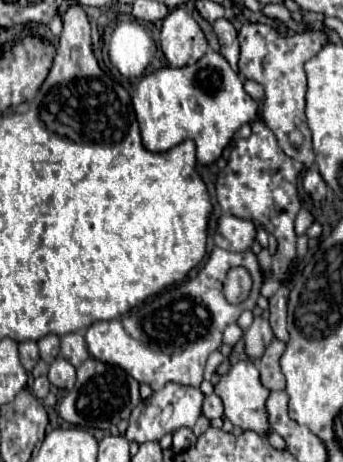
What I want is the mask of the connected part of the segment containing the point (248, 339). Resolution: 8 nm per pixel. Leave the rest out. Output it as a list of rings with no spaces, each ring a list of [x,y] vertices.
[[[254,318],[252,326],[244,332],[244,342],[246,342],[246,352],[248,352],[248,356],[250,356],[252,360],[258,360],[258,358],[264,354],[264,350],[266,350],[266,346],[270,344],[272,338],[274,338],[274,334],[272,334],[272,330],[270,330],[268,320],[264,320],[264,318]]]

